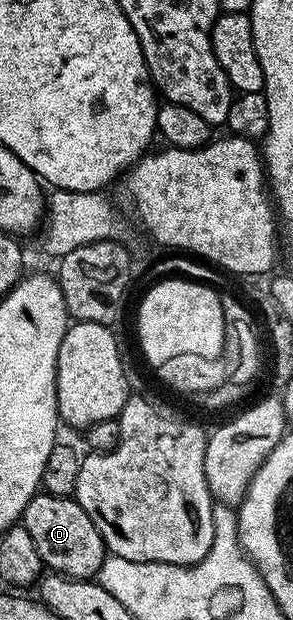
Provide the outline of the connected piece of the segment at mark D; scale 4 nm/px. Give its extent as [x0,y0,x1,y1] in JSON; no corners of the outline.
[20,493,108,580]

